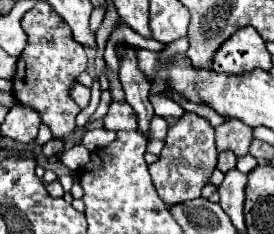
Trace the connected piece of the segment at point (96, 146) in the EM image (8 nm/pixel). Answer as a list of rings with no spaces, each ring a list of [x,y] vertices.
[[[105,128],[88,130],[83,138],[82,144],[91,152],[99,150],[116,139],[116,132],[106,130]]]

